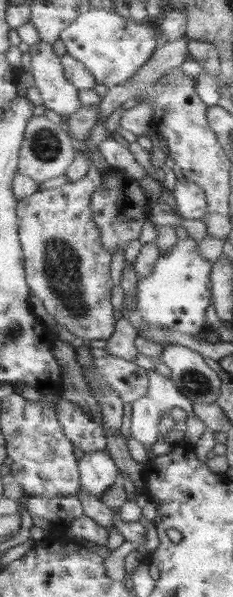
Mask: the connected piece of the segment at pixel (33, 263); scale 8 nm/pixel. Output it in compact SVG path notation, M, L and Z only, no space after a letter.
M92 164L87 176L56 189L38 191L18 201L19 232L26 260L26 279L33 294L43 301L49 315L83 342L109 340L115 332L115 308L111 304L111 252L103 247L102 232L95 223L94 194L102 186L102 173Z

